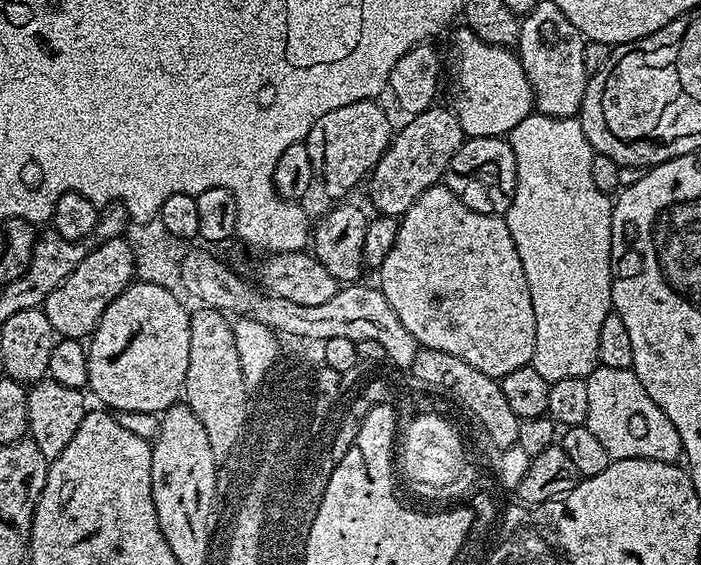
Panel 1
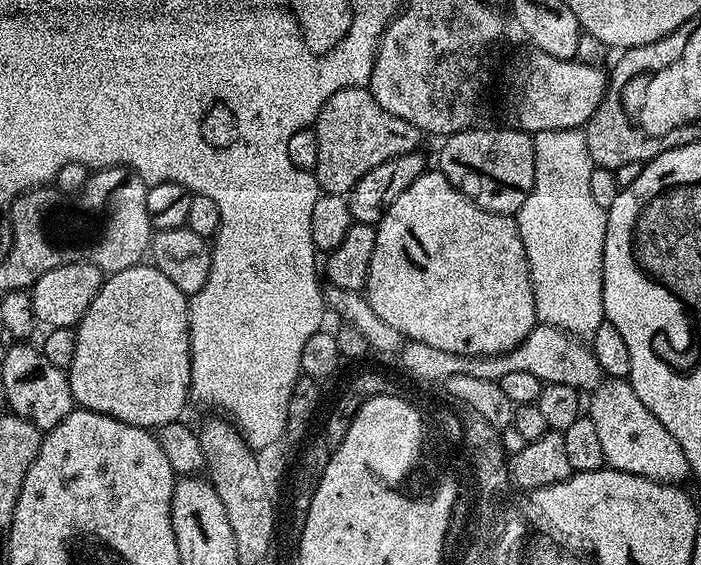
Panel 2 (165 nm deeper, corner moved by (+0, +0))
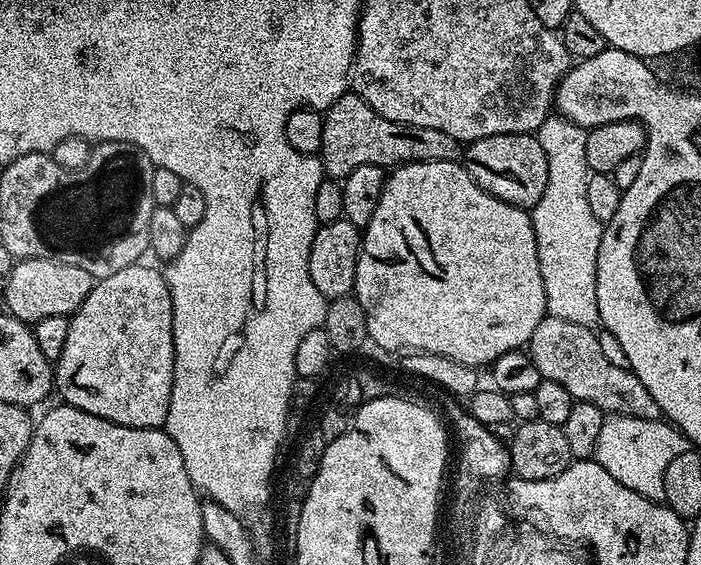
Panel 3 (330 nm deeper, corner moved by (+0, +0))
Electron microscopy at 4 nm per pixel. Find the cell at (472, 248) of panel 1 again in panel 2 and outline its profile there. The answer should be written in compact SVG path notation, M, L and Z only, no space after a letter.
M425 170L398 198L394 198L386 214L376 225L376 245L374 258L370 258L370 274L366 295L374 314L394 326L394 330L401 332L408 340L426 342L426 346L438 346L438 350L450 350L454 354L463 356L497 356L503 352L514 350L528 337L530 330L535 328L538 321L534 306L534 290L532 289L532 275L526 262L526 250L522 246L520 231L515 219L510 216L499 216L493 212L482 210L473 200L468 200L462 193L445 178L439 170Z

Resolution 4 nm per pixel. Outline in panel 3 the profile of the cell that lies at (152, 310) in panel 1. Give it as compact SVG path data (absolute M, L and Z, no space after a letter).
M147 263L131 264L126 270L118 270L118 274L110 274L99 282L93 283L86 302L70 317L70 331L66 333L66 346L62 354L54 361L54 388L59 399L69 404L71 408L86 410L86 414L94 414L98 418L106 418L115 424L130 426L131 428L164 428L164 423L170 410L170 394L174 386L174 314L172 313L172 299L168 284L164 280L164 273L158 267L147 268Z

